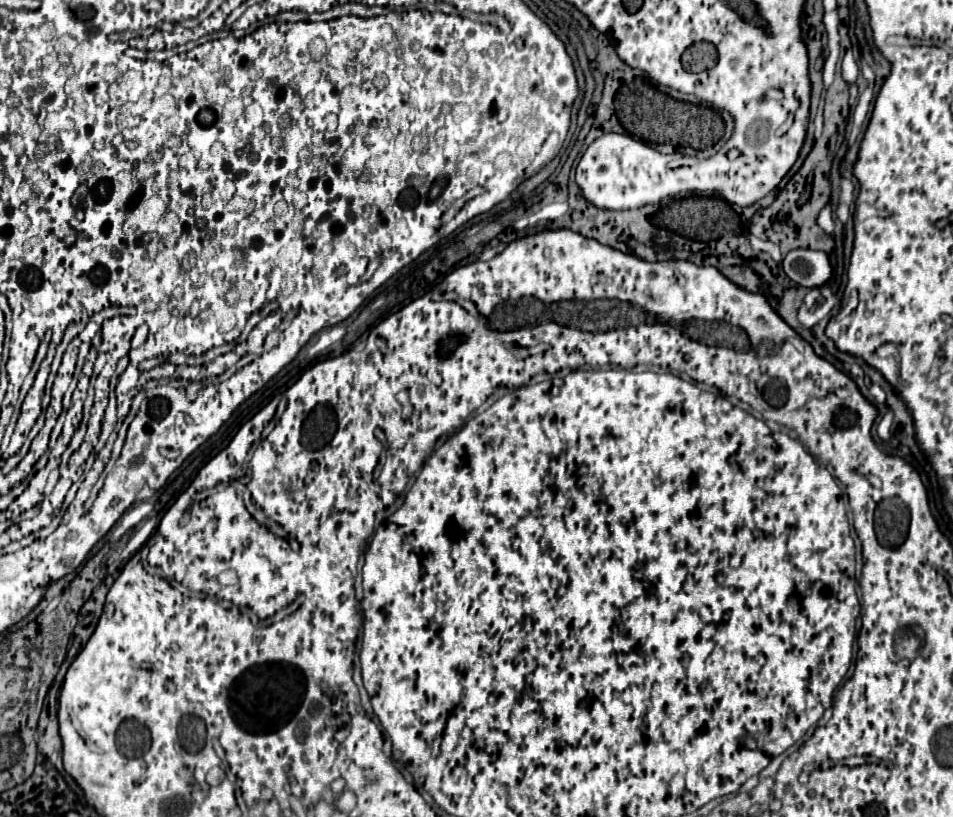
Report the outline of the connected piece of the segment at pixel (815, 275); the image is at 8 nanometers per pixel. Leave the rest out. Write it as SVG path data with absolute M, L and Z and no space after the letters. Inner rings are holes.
M792 250L784 256L782 268L790 280L802 284L806 288L822 286L830 276L832 268L828 256L816 250Z

